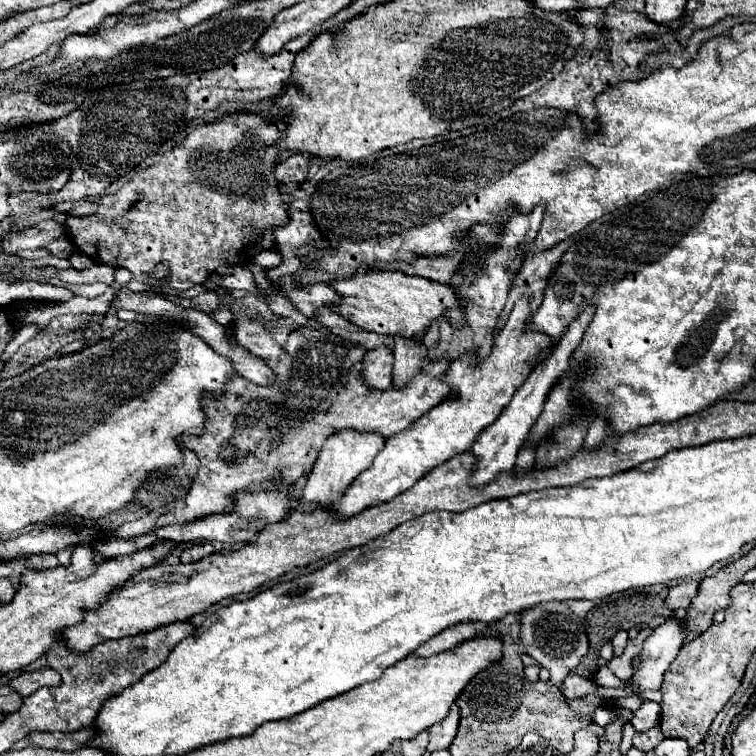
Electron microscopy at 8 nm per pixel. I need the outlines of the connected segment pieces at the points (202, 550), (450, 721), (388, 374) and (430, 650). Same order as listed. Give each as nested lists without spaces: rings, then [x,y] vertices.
[[[194,543],[194,545],[188,545],[182,553],[180,553],[180,561],[182,563],[196,563],[200,561],[202,557],[206,555],[212,555],[216,549],[212,543]]]
[[[454,703],[450,707],[450,713],[434,725],[432,733],[430,733],[430,743],[428,743],[428,753],[436,751],[436,749],[446,749],[450,747],[452,739],[456,737],[456,731],[458,731],[458,719],[460,719],[460,713],[458,713],[458,705]]]
[[[378,347],[364,357],[364,379],[374,389],[386,389],[392,385],[394,355],[388,347]]]
[[[460,623],[460,625],[454,625],[450,627],[448,631],[442,631],[438,633],[438,637],[426,641],[422,647],[416,649],[416,655],[418,657],[432,657],[432,655],[438,655],[438,653],[444,653],[448,649],[454,649],[456,645],[468,641],[468,639],[474,639],[476,637],[476,629],[472,623]]]

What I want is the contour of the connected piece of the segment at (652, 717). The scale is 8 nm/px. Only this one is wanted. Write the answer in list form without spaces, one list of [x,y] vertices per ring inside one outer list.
[[[644,701],[642,707],[634,713],[632,727],[636,731],[648,731],[660,723],[660,705],[652,701]]]

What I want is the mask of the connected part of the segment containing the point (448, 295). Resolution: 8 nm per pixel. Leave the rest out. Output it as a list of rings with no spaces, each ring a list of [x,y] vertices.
[[[366,269],[352,275],[352,279],[338,279],[334,283],[330,281],[330,287],[340,297],[332,311],[364,331],[392,337],[414,337],[426,333],[428,325],[440,315],[446,315],[458,329],[464,327],[464,311],[458,295],[448,285],[422,277],[388,269]]]

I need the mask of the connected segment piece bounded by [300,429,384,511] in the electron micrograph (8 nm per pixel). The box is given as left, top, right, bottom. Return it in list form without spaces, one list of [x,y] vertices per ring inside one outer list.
[[[340,429],[334,435],[330,435],[318,453],[318,459],[308,475],[306,487],[302,491],[302,503],[300,507],[304,511],[314,511],[324,505],[330,505],[342,491],[360,475],[360,471],[368,469],[376,453],[384,447],[384,439],[376,431],[352,431],[352,429]]]

